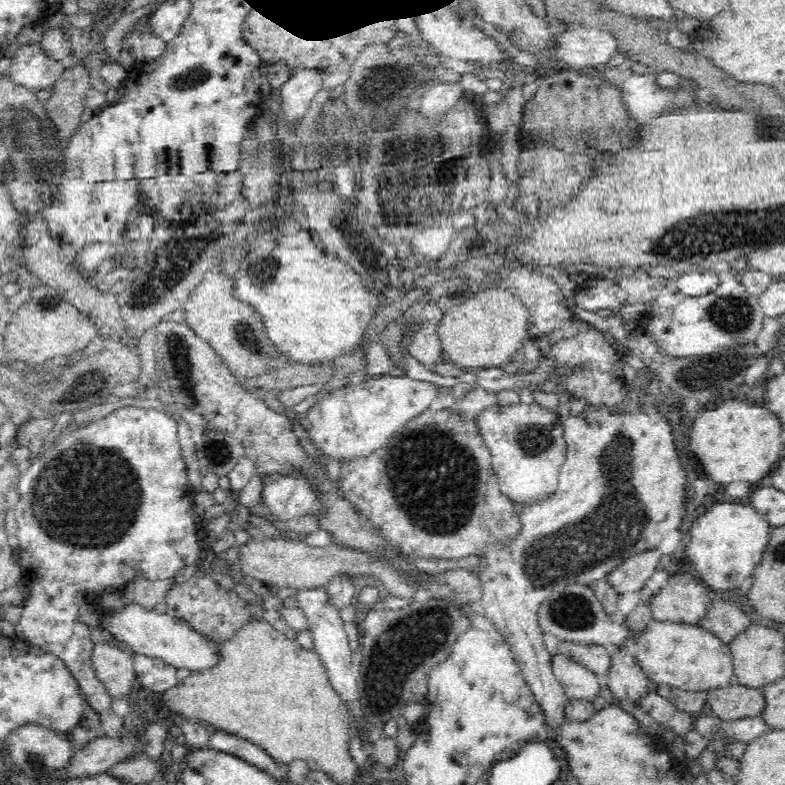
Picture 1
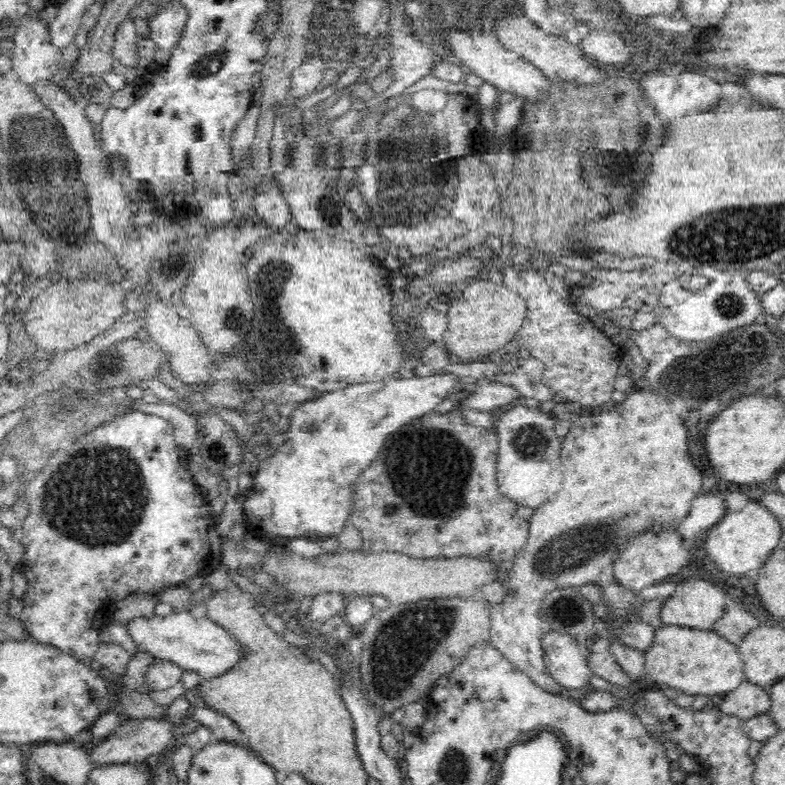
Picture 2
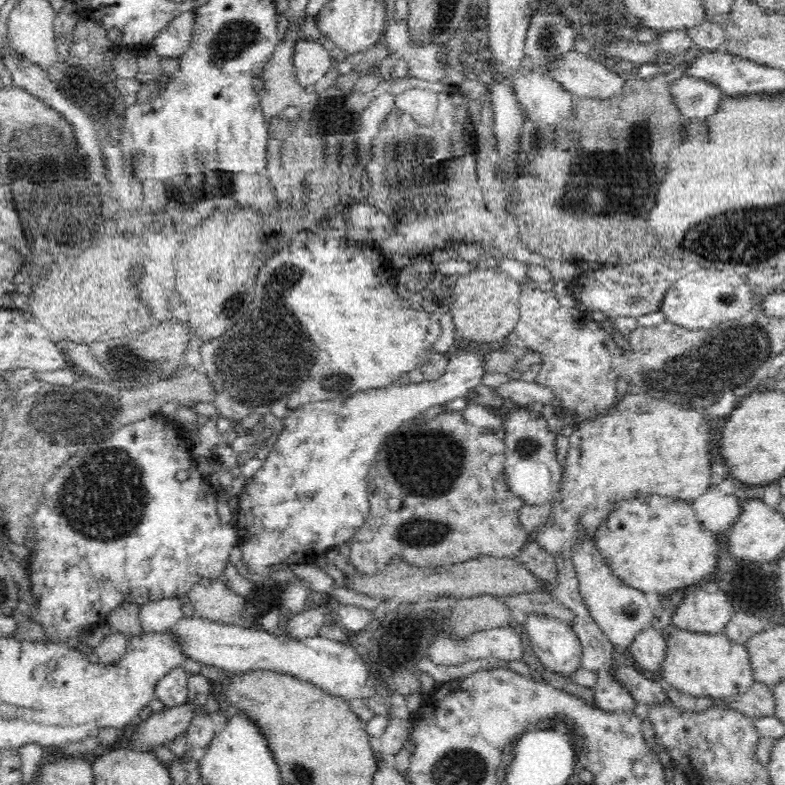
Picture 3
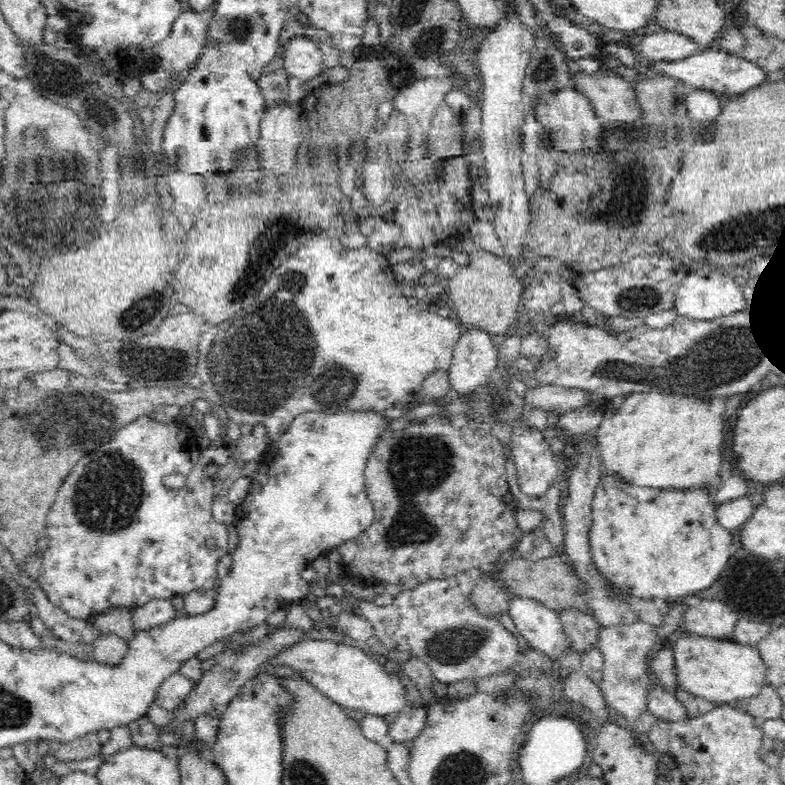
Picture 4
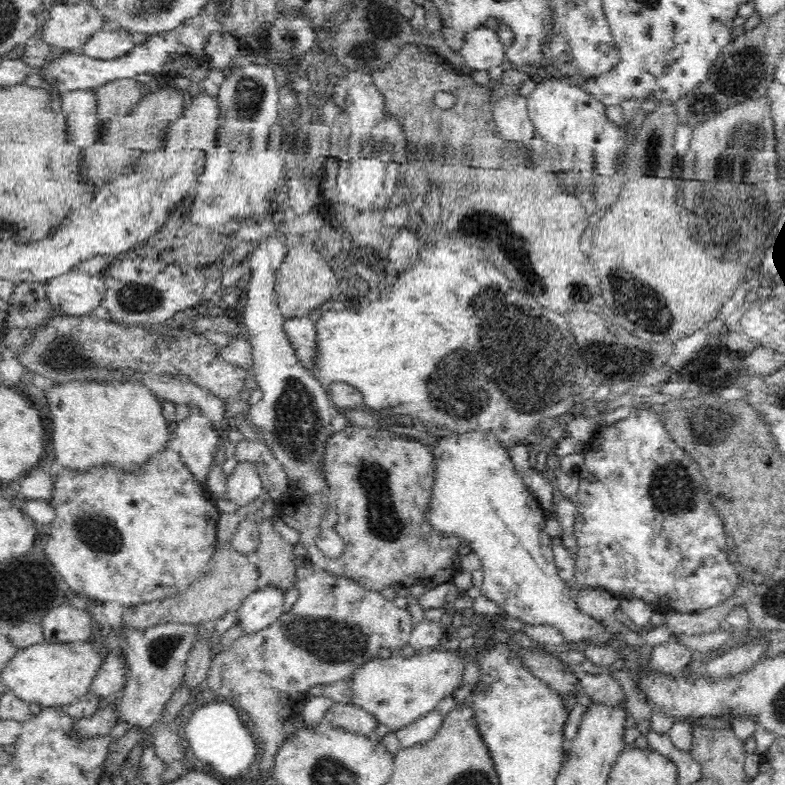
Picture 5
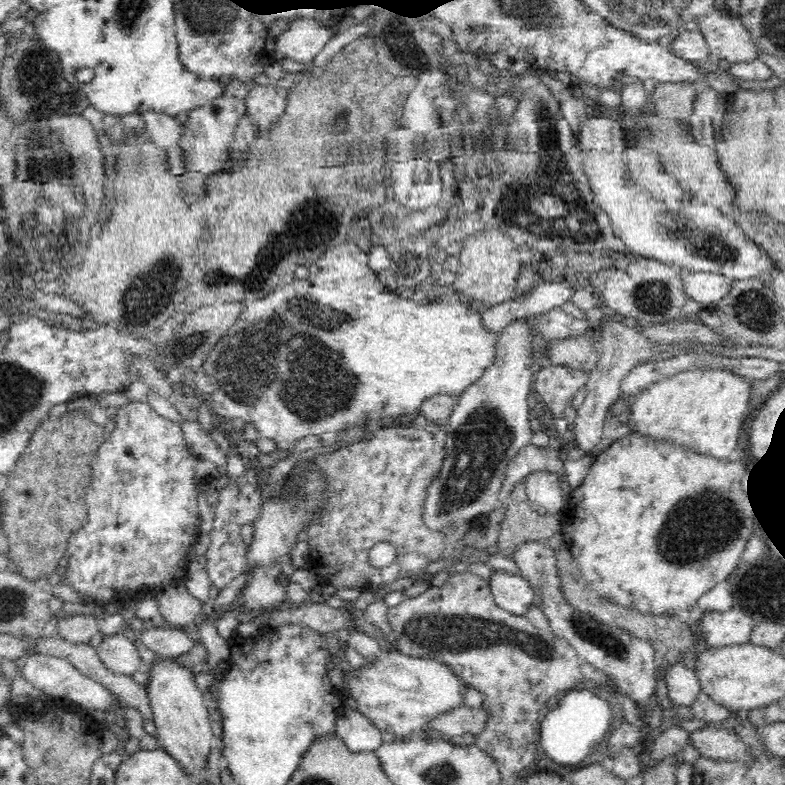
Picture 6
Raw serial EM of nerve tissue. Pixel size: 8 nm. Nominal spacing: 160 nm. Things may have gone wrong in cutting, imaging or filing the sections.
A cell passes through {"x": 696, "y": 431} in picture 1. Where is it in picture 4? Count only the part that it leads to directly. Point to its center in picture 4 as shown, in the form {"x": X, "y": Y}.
{"x": 781, "y": 431}

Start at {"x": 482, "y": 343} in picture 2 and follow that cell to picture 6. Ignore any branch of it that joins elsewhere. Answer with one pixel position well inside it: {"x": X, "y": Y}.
{"x": 490, "y": 263}

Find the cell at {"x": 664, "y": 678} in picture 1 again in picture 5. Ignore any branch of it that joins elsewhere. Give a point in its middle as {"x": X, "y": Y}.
{"x": 54, "y": 675}

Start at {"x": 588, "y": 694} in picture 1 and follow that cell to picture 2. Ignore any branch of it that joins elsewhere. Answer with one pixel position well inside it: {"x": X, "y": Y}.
{"x": 567, "y": 661}

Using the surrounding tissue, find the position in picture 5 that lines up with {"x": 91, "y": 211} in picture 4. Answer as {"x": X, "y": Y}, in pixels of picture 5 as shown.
{"x": 693, "y": 211}

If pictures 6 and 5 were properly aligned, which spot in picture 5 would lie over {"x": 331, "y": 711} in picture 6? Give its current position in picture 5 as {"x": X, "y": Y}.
{"x": 453, "y": 711}

